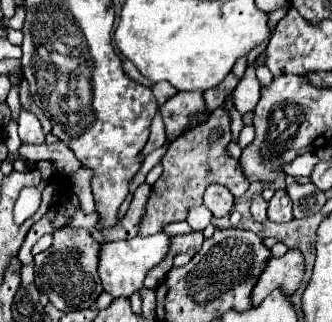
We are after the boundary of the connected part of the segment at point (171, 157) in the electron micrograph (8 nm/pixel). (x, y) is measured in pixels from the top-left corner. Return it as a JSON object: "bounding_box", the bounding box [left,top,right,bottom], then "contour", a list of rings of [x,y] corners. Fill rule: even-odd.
{"bounding_box":[139,106,249,236],"contour":[[[219,106],[217,110],[211,112],[211,118],[197,126],[191,128],[185,136],[177,138],[175,142],[169,144],[167,154],[163,156],[163,174],[155,182],[151,196],[147,200],[147,212],[139,228],[139,236],[151,236],[161,232],[165,224],[185,220],[187,210],[191,206],[203,204],[203,192],[205,186],[209,184],[223,184],[229,188],[229,192],[239,198],[247,192],[249,180],[243,176],[243,170],[235,158],[229,156],[227,146],[231,142],[231,116],[225,110],[225,106]]]}

